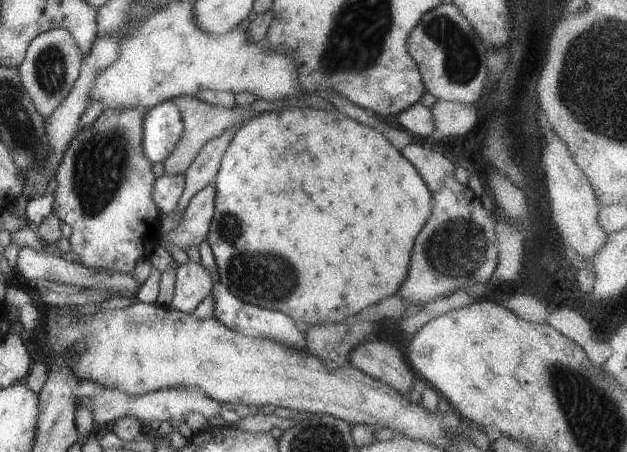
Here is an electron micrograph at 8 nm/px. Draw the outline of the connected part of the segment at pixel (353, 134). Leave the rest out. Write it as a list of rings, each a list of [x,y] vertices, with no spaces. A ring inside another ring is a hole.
[[[287,107],[280,111],[255,114],[249,118],[234,133],[224,151],[213,184],[215,189],[214,212],[206,241],[216,263],[219,284],[224,285],[228,292],[239,301],[261,309],[282,313],[303,327],[316,323],[340,323],[348,316],[358,314],[364,310],[364,307],[394,295],[406,277],[414,237],[424,227],[424,223],[430,215],[430,201],[432,201],[432,197],[416,169],[376,129],[364,127],[340,113],[326,113],[326,111],[316,111],[316,109]],[[356,245],[362,251],[362,257],[364,257],[362,261],[354,259]]]

